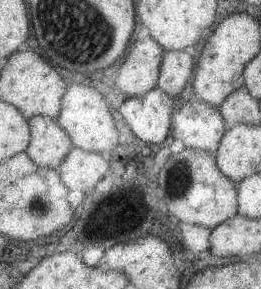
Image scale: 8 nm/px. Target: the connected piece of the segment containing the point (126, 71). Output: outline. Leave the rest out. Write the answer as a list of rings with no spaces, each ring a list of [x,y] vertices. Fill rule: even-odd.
[[[143,32],[134,42],[130,54],[118,70],[110,91],[122,91],[129,96],[145,96],[159,87],[166,50],[149,33]]]

